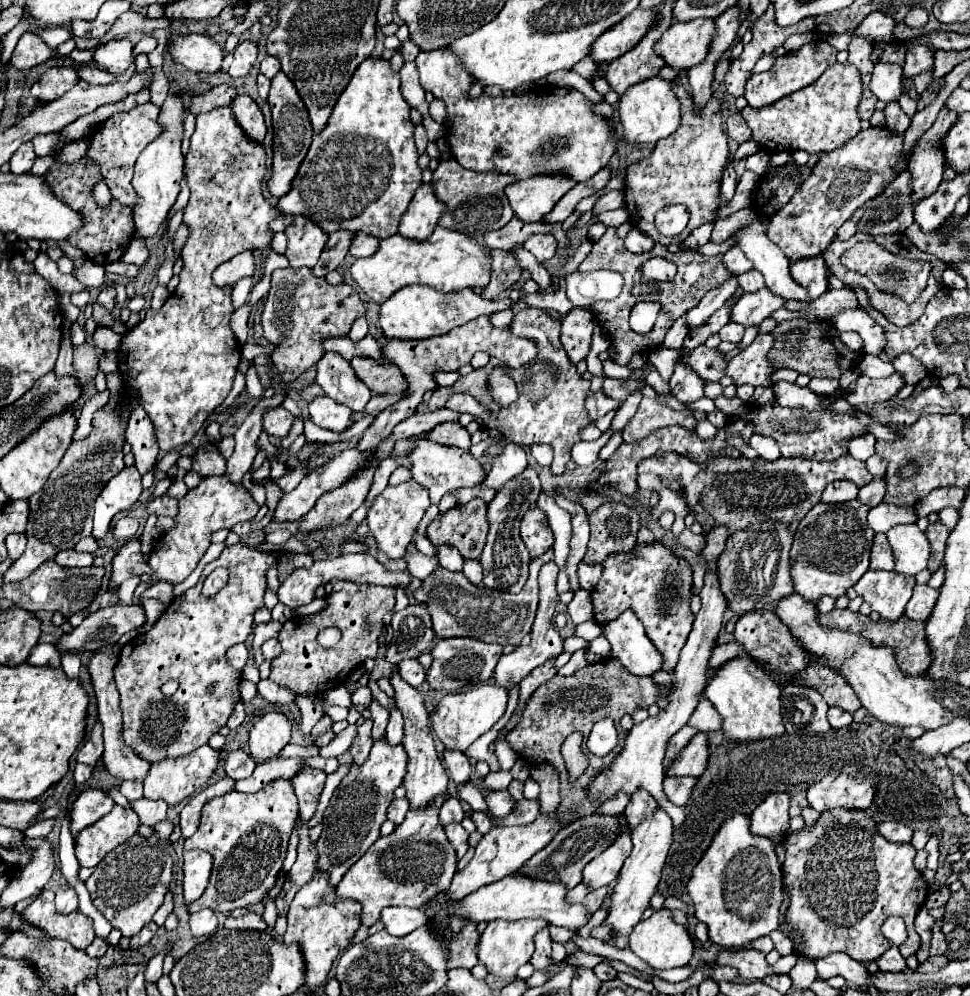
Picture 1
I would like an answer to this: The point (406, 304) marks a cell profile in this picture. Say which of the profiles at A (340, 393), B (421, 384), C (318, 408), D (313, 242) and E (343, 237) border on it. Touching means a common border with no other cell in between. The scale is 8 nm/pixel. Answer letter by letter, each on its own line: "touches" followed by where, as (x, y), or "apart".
A: apart
B: touches (435, 335)
C: apart
D: apart
E: apart

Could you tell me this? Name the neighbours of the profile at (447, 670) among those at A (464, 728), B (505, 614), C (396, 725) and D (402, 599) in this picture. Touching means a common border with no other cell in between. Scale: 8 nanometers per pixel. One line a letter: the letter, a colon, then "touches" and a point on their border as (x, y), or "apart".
A: touches (470, 688)
B: touches (473, 638)
C: apart
D: apart

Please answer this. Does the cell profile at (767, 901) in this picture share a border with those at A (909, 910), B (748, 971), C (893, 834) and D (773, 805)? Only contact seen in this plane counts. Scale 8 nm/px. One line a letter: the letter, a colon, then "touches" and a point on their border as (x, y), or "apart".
A: touches (782, 875)
B: touches (736, 947)
C: apart
D: touches (759, 835)

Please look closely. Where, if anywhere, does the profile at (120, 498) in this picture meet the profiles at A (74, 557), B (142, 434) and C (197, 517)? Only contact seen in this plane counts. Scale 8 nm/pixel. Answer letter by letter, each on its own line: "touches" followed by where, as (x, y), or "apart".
A: apart
B: touches (138, 470)
C: apart

